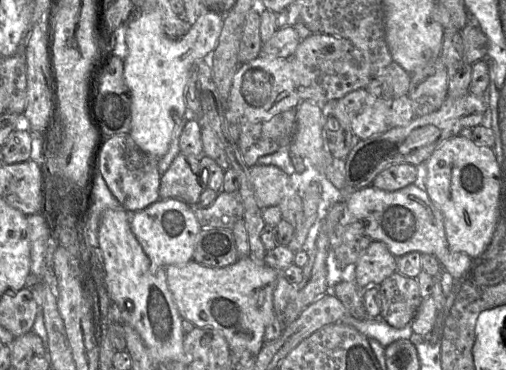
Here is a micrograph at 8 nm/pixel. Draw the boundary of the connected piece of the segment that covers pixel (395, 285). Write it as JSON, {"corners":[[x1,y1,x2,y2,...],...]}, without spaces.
{"corners":[[396,271,387,277,379,287,381,293,380,316,395,328,404,328,411,323,423,300,417,278,409,277]]}

